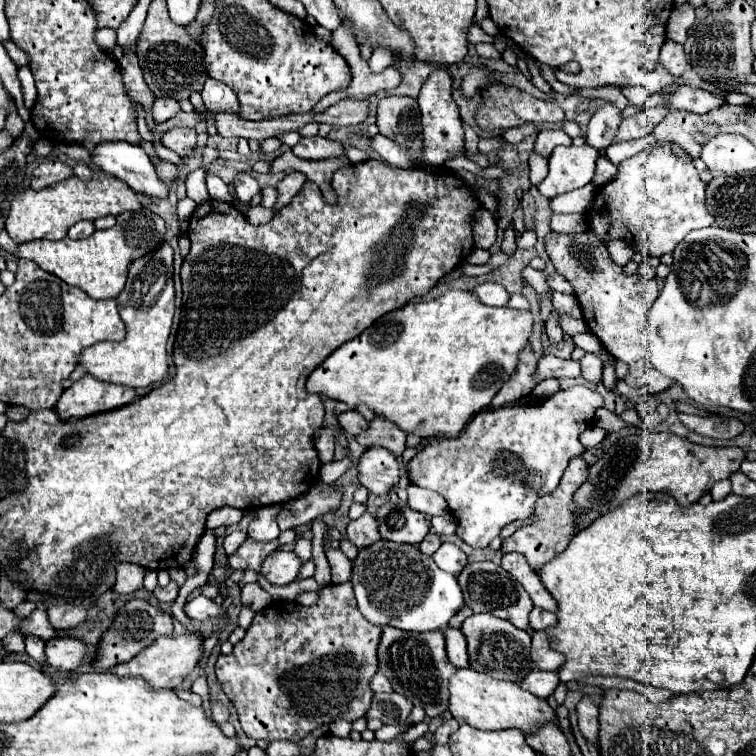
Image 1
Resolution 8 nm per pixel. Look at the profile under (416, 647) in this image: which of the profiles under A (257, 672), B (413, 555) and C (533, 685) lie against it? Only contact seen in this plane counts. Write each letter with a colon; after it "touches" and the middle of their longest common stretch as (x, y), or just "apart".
A: touches (377, 649)
B: touches (411, 631)
C: apart

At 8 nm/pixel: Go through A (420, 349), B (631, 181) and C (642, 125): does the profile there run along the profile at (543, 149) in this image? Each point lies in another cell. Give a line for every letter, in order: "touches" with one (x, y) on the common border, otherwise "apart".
A: apart
B: apart
C: apart

